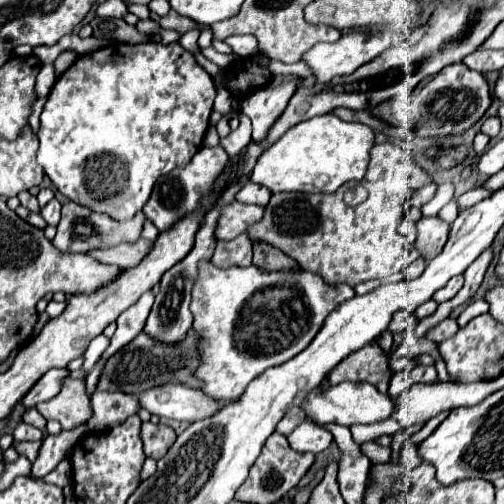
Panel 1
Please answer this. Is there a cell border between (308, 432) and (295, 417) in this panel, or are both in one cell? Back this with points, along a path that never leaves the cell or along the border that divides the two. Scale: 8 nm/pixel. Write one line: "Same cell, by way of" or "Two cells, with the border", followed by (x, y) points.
Two cells, with the border (287, 436), (289, 436), (294, 430), (296, 430), (298, 426), (301, 426), (301, 423), (304, 423), (307, 419)

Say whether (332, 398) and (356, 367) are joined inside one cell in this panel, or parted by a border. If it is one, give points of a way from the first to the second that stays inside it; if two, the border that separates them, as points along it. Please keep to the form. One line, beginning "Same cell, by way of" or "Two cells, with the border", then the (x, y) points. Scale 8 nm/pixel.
Two cells, with the border (330, 386), (339, 385), (339, 383), (344, 383), (345, 381), (365, 382), (372, 383), (381, 393), (387, 394)

